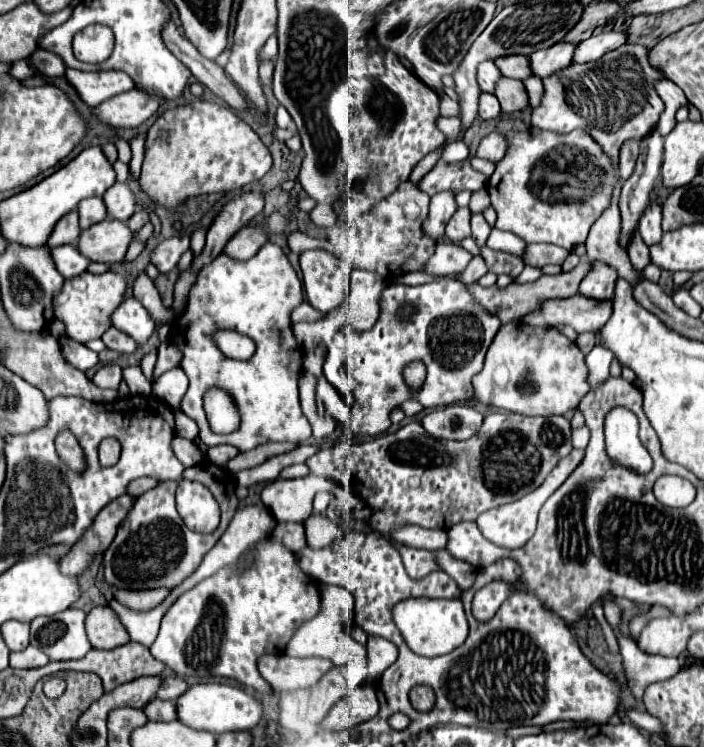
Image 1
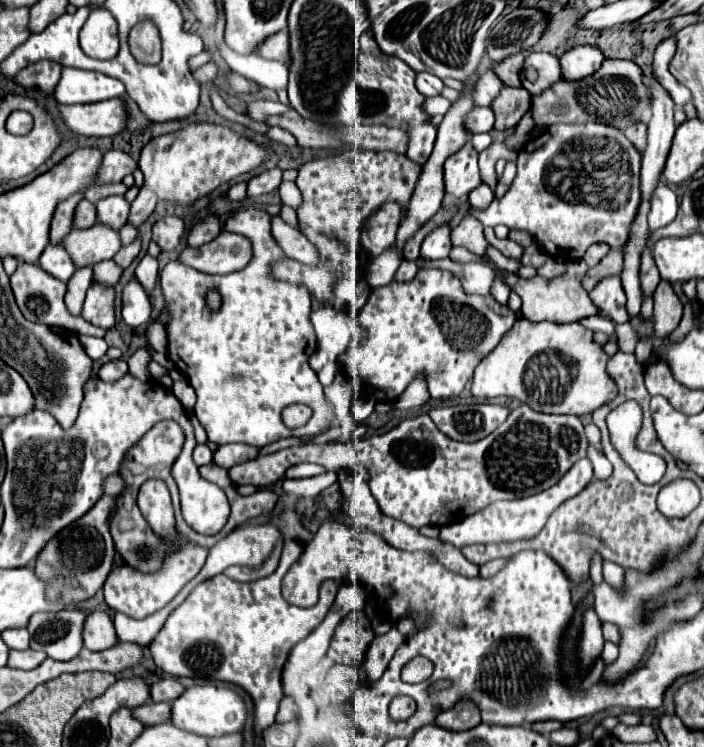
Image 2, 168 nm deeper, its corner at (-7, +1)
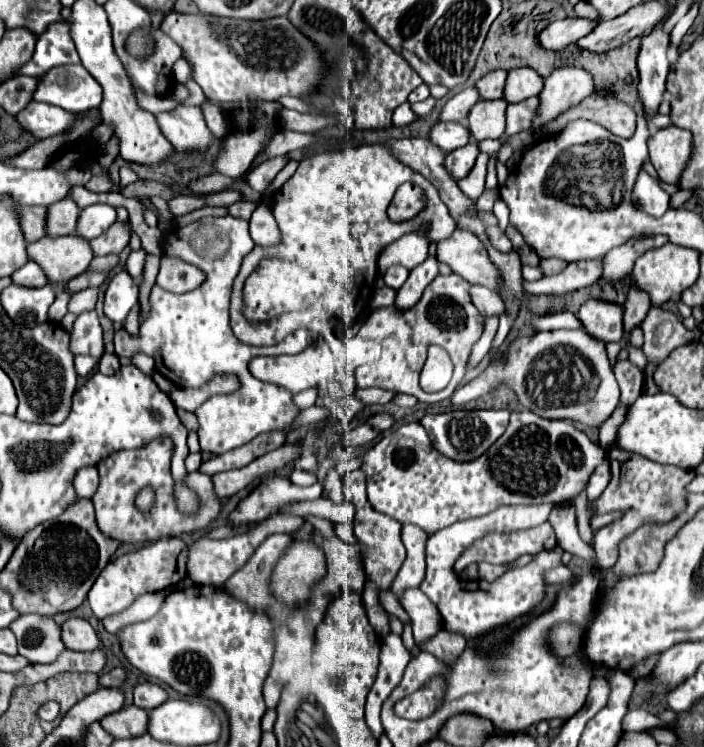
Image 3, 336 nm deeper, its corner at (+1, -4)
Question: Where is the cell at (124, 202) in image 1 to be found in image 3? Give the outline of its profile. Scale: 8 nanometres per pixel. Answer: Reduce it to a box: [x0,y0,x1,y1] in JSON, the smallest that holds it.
[77,204,117,240]

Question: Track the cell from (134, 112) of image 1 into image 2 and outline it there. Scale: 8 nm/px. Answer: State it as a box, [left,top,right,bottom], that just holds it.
[59,99,125,137]

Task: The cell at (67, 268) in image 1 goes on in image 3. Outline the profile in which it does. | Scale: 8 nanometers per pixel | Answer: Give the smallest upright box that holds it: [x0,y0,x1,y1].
[13,260,49,286]

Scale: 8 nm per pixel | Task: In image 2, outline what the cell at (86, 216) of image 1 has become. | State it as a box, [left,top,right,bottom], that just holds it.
[73,199,97,229]

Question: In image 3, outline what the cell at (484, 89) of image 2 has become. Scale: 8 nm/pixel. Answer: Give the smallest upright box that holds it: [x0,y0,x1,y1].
[439,88,479,122]

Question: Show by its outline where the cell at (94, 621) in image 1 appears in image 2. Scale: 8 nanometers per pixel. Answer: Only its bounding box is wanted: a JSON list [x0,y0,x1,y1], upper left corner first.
[83,611,117,651]

